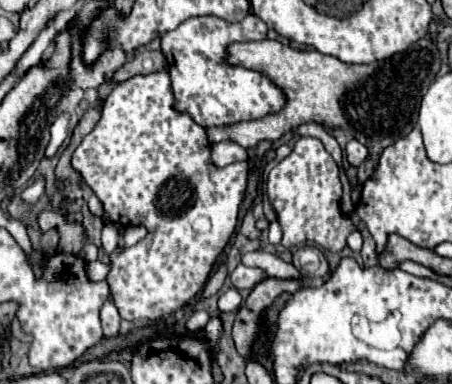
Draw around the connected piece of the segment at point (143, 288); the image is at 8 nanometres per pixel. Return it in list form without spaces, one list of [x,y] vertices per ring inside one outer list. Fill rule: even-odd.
[[[168,71],[136,75],[134,79],[118,83],[104,103],[102,117],[94,131],[82,139],[72,157],[72,167],[104,207],[102,221],[146,225],[148,229],[146,239],[138,241],[134,247],[114,249],[114,253],[110,253],[110,273],[106,281],[120,317],[126,321],[156,321],[180,309],[204,287],[216,257],[224,251],[236,229],[238,207],[246,193],[248,163],[240,161],[224,169],[208,165],[210,145],[206,131],[188,115],[178,115],[172,105],[174,95],[170,91]]]

